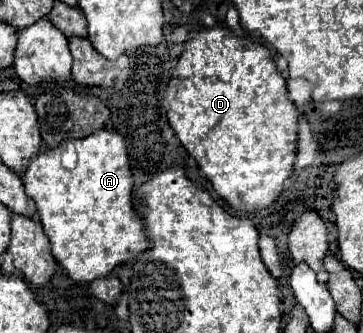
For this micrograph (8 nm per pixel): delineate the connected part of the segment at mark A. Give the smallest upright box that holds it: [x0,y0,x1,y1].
[22,130,150,282]

